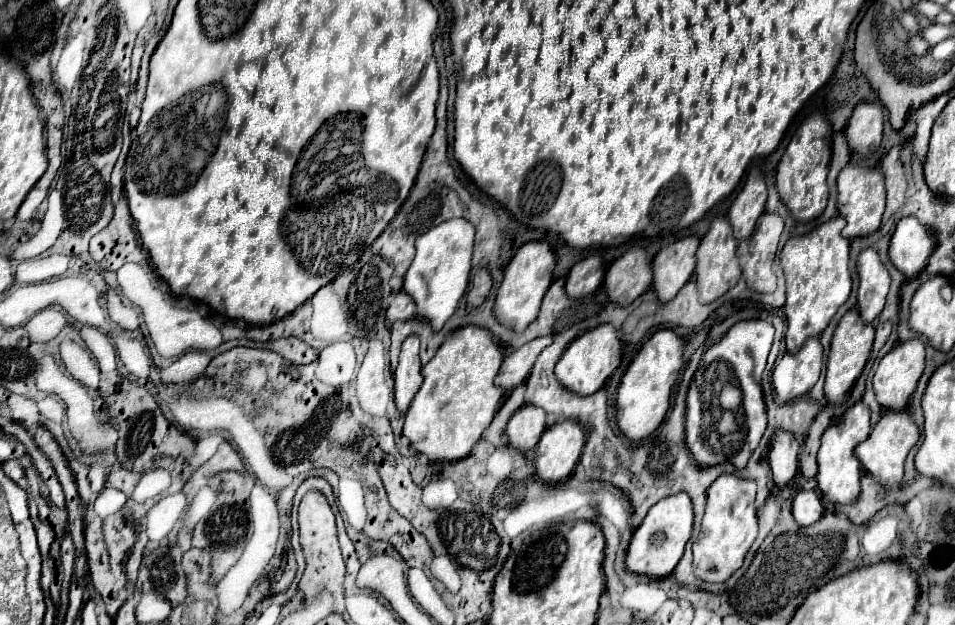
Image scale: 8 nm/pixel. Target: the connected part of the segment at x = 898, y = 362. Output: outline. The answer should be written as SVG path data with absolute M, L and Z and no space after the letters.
M918 339L898 343L880 359L874 375L878 403L890 411L904 411L924 373L924 345Z

